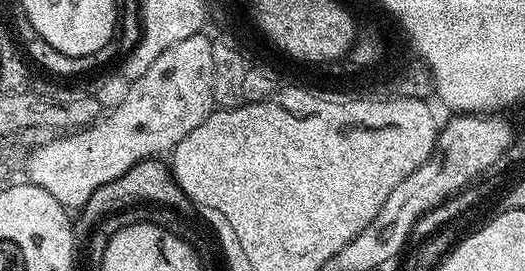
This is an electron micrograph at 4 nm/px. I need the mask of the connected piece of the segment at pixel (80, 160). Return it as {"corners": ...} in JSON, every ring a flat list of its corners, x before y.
{"corners":[[203,34,190,36,185,38,185,42,177,42,177,46,169,46,169,50,165,50,165,54,161,54,161,58,157,58,157,62,153,62,153,66,149,66,149,70,145,70,145,74,126,89,123,101,112,110,111,116,104,115,98,122,80,128,74,134,60,135,47,146,31,150,30,183,41,190,49,190,49,194,53,194,64,208,78,210,89,202,89,194,105,186,105,182,121,178,121,174,137,162,159,158,174,150,185,134,197,130,197,126,201,126,201,122,205,122,205,118,209,118,217,108,213,90,213,43,205,37]]}

